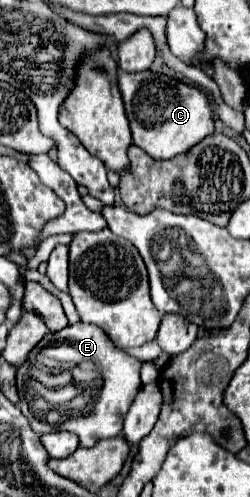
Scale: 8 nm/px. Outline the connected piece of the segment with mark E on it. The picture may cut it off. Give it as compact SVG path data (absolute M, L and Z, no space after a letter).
M70 324L60 332L50 332L48 336L44 336L38 344L38 350L42 352L44 348L50 350L52 360L60 360L64 362L64 370L68 370L74 376L74 384L76 386L90 386L90 392L86 394L86 404L84 404L84 412L80 414L72 414L70 418L66 418L64 422L58 424L48 424L46 420L38 420L32 412L26 400L26 396L22 396L22 414L26 414L26 418L32 424L32 430L36 434L46 434L46 430L68 430L68 432L76 432L80 436L80 446L90 448L92 444L96 444L98 440L104 438L114 438L122 434L122 422L124 416L136 396L136 392L142 388L142 380L140 380L140 366L142 362L134 356L128 356L126 352L118 350L114 346L114 342L94 324Z

